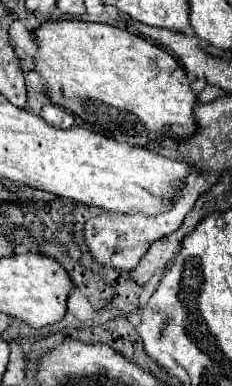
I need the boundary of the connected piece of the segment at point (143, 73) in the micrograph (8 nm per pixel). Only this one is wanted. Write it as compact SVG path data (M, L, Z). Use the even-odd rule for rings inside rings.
M48 20L34 34L40 46L36 56L36 72L42 74L48 82L50 100L62 108L68 108L76 118L84 120L86 124L82 126L106 134L124 132L138 136L146 132L160 138L174 136L174 140L186 140L196 132L198 126L194 120L194 106L198 104L198 96L192 92L186 72L160 46L154 46L140 36L108 24L92 24L80 20Z

